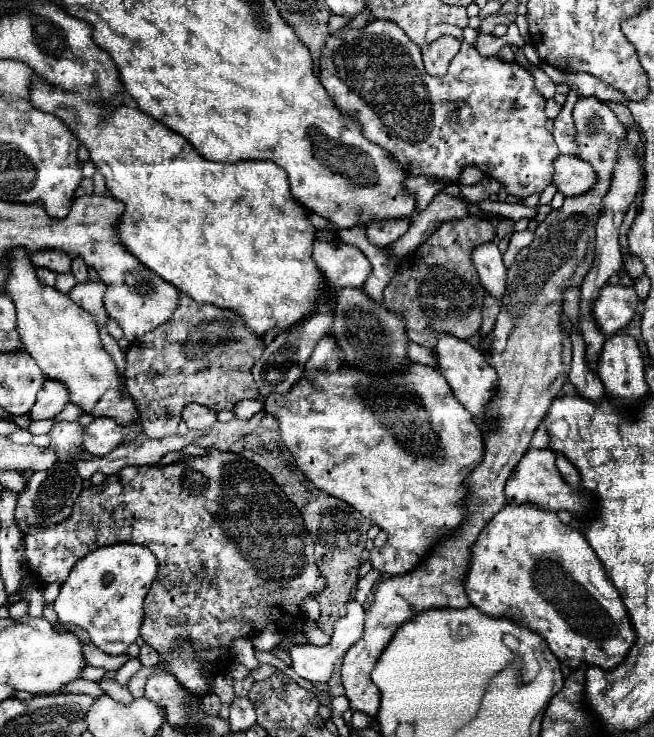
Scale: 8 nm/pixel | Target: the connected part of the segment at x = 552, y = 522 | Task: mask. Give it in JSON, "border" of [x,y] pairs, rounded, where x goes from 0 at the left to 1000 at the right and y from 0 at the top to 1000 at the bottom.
{"border":[[[775,682],[732,723],[726,742],[720,742],[720,769],[714,772],[711,802],[717,815],[742,834],[791,843],[827,862],[846,889],[873,908],[882,908],[885,902],[934,908],[956,894],[971,872],[971,859],[962,848],[950,810],[928,786],[916,756],[891,723],[876,712],[861,712],[849,693],[830,693],[815,682]]]}

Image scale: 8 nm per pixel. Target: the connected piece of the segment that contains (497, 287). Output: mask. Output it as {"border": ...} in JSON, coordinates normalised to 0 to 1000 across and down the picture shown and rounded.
{"border":[[[748,327],[748,330],[735,330],[735,332],[723,335],[720,354],[732,370],[732,379],[735,379],[735,387],[742,389],[742,395],[751,398],[754,403],[766,403],[772,395],[775,368],[769,362],[760,332]]]}

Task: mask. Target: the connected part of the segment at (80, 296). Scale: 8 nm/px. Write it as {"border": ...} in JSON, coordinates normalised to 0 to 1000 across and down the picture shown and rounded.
{"border":[[[133,379],[127,384],[118,384],[106,403],[124,417],[124,419],[133,419],[133,425],[139,425],[145,430],[145,441],[148,444],[157,444],[167,433],[164,422],[161,422],[161,414],[157,414],[157,400],[164,395],[164,387],[151,379],[151,381],[142,381],[142,379]]]}

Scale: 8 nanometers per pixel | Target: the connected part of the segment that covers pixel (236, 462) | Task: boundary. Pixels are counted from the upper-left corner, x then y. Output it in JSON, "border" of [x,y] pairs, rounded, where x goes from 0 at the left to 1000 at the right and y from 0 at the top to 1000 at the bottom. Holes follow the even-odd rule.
{"border":[[[320,607],[310,620],[289,620],[255,634],[191,634],[167,645],[154,658],[127,664],[96,710],[47,715],[41,720],[38,758],[47,777],[60,780],[66,794],[93,794],[121,758],[136,748],[173,737],[213,737],[240,756],[243,777],[222,810],[216,864],[246,886],[246,897],[258,902],[271,924],[301,943],[317,940],[329,902],[350,894],[353,867],[387,864],[411,843],[430,843],[427,848],[442,853],[448,840],[460,837],[460,815],[469,807],[488,805],[497,794],[479,756],[482,737],[451,685],[405,636],[356,612],[338,612],[332,607]],[[274,867],[286,878],[265,883]]]}

